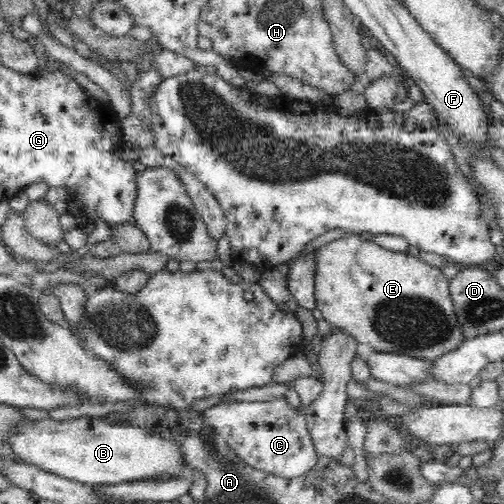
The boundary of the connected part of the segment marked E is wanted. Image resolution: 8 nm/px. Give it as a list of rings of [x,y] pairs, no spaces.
[[[345,234],[343,237],[323,244],[314,250],[314,278],[315,278],[315,308],[318,309],[322,318],[330,323],[333,328],[340,329],[346,333],[350,333],[360,344],[365,344],[372,347],[378,352],[396,353],[400,356],[410,356],[417,359],[426,359],[429,361],[454,350],[464,338],[460,333],[460,325],[458,325],[458,317],[454,313],[454,305],[449,292],[449,279],[444,276],[444,273],[438,267],[430,266],[425,261],[419,260],[418,256],[414,257],[407,252],[392,252],[382,248],[373,240],[367,241],[360,239],[357,234]]]

